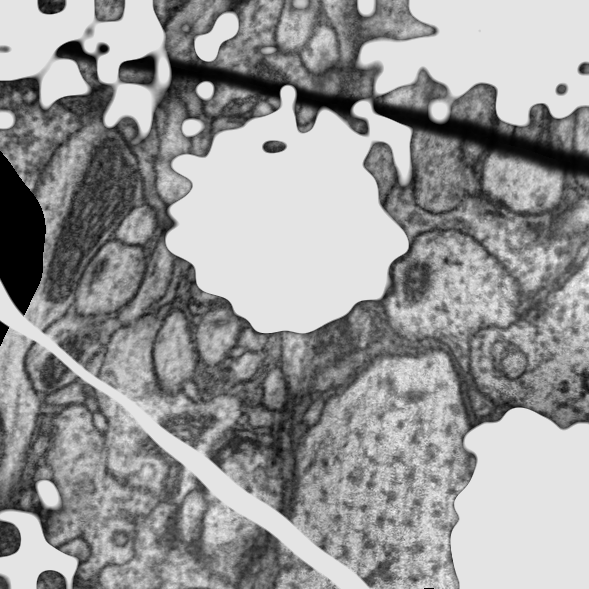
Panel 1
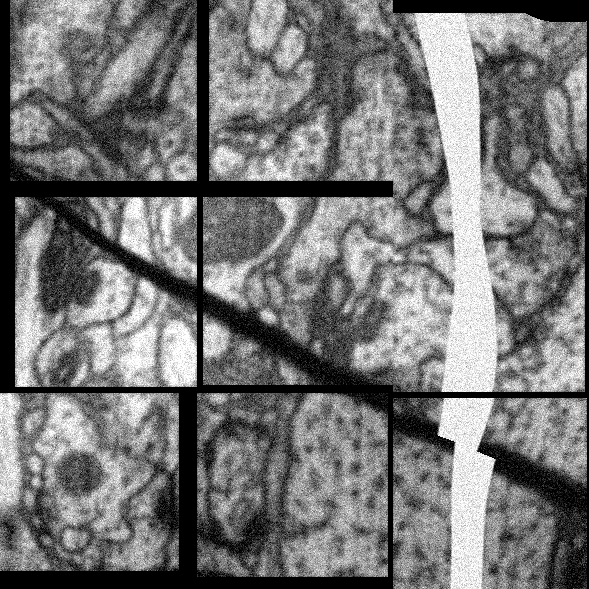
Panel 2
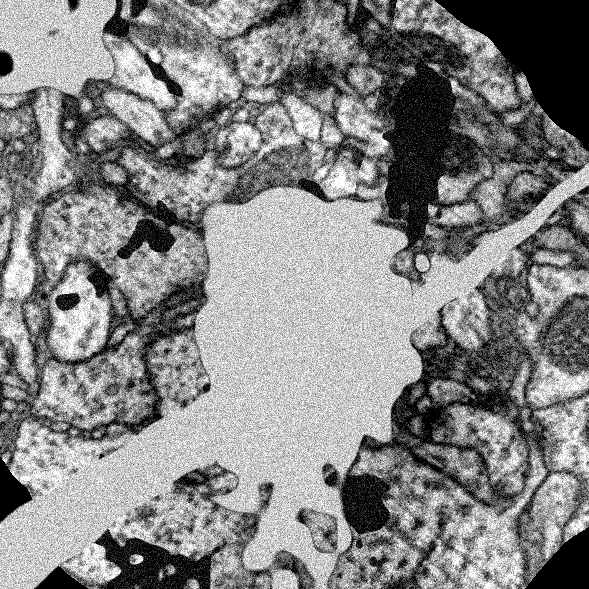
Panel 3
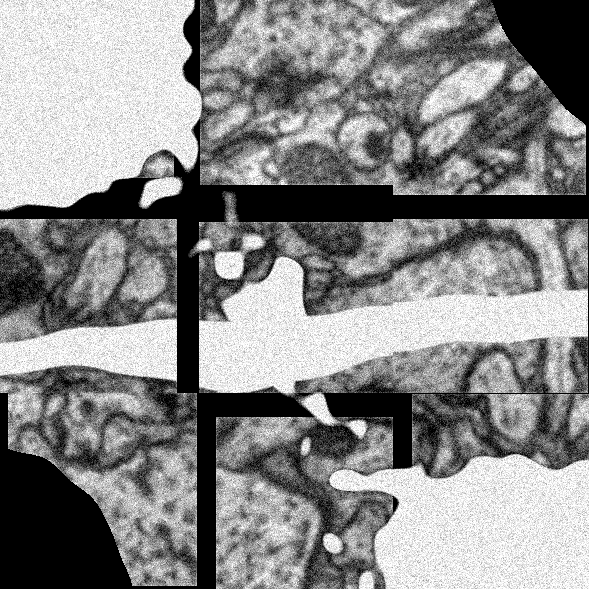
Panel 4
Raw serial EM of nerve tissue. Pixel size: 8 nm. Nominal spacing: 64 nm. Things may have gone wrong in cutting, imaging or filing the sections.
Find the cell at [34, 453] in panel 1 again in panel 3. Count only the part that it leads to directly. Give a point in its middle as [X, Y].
[549, 257]

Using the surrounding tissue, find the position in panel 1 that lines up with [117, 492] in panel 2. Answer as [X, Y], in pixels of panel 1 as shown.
[120, 513]

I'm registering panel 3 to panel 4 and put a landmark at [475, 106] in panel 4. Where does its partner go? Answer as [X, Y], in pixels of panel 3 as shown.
[118, 90]

